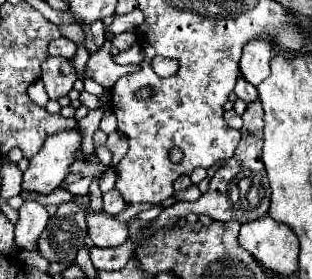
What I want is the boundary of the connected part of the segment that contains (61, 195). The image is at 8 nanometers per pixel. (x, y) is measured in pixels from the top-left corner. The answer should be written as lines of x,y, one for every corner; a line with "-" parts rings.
56,188
52,194
24,194
22,198
24,198
24,200
36,200
36,202
40,202
42,206
48,206
48,204
58,206
58,204
62,204
62,202
70,202
70,200
72,200
72,194
66,192
66,190
62,190
62,188

